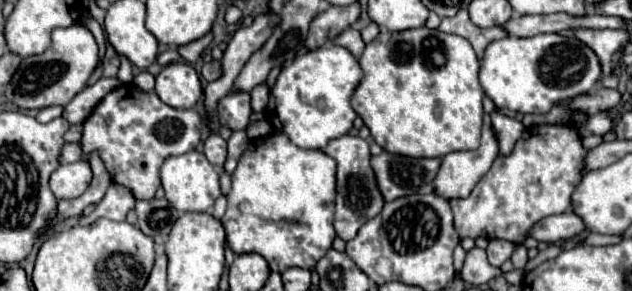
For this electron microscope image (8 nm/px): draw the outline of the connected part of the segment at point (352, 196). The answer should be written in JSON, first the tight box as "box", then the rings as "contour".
{"box":[323,134,385,242],"contour":[[[345,134],[341,138],[331,140],[323,152],[337,160],[337,210],[335,210],[333,226],[335,226],[337,236],[347,242],[347,240],[355,238],[355,234],[363,222],[367,222],[369,218],[375,218],[381,212],[381,206],[385,202],[381,198],[381,192],[377,190],[375,174],[369,164],[369,160],[371,160],[369,144],[363,138]]]}

